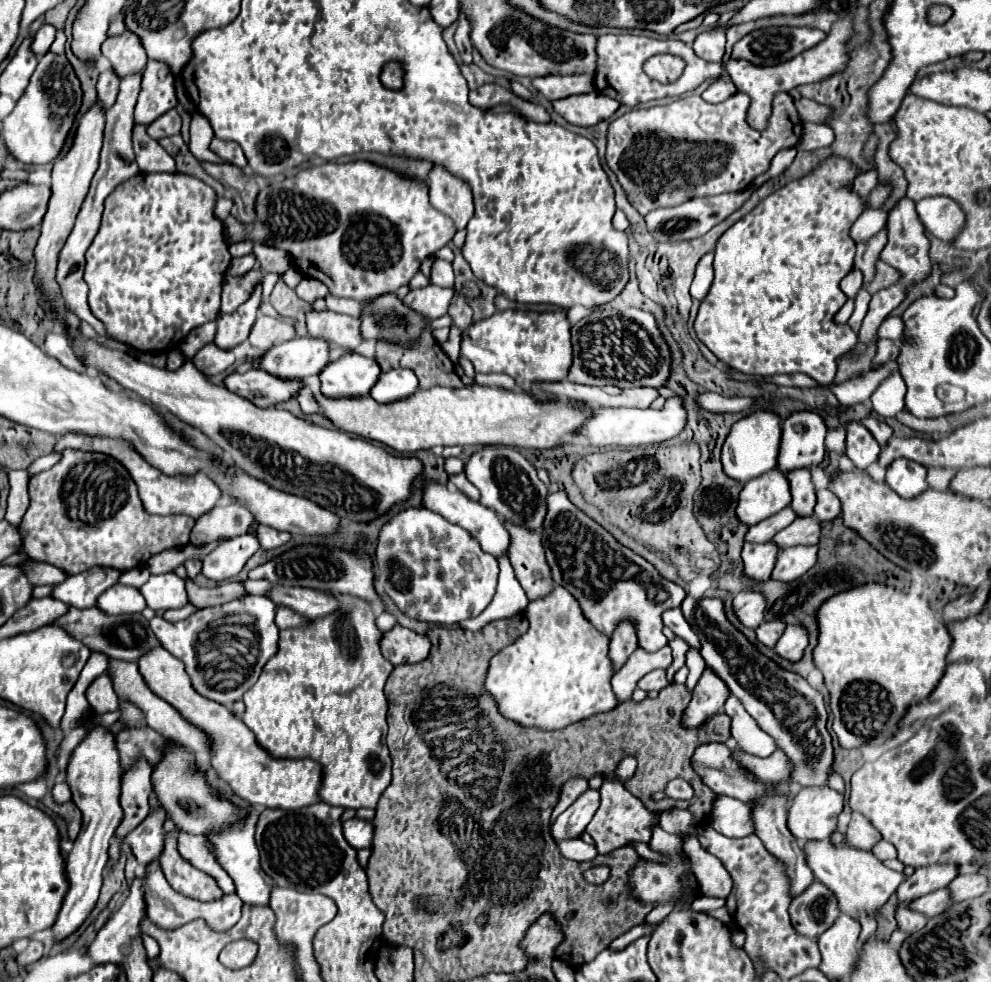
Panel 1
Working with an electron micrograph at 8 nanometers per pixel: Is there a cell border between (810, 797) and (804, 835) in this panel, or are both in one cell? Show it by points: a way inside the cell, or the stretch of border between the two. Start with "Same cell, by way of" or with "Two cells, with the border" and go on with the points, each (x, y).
Same cell, by way of (802, 834)

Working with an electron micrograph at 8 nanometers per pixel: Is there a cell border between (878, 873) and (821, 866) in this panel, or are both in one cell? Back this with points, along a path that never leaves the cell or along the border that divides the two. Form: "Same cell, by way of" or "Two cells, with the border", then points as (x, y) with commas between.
Same cell, by way of (824, 860)

